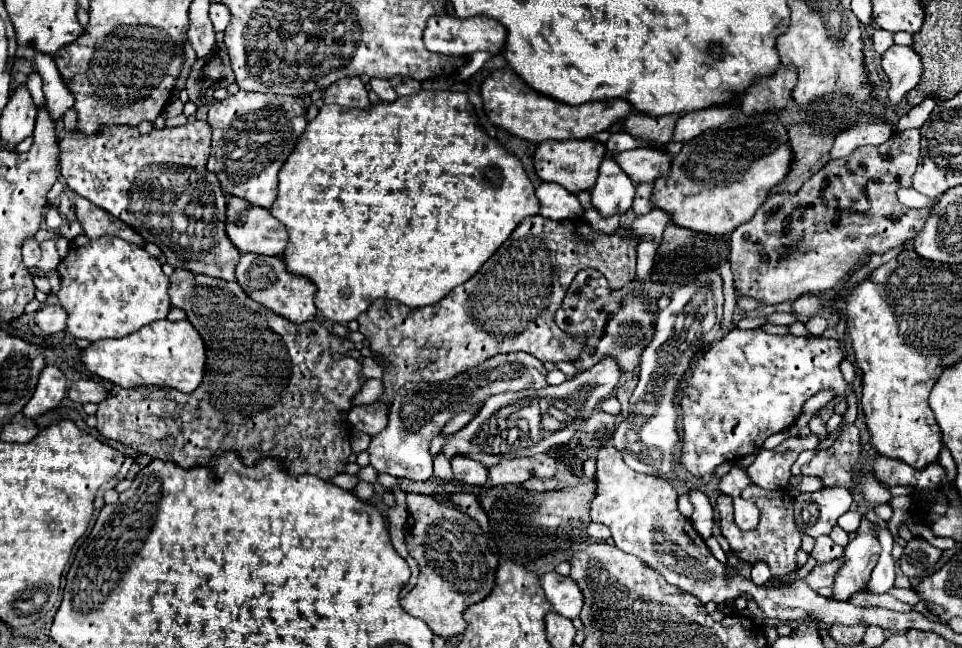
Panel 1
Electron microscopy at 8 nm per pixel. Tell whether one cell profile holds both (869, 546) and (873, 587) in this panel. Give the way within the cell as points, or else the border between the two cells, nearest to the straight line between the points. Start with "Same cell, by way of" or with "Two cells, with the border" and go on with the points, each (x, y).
Two cells, with the border (866, 589), (870, 575), (882, 552), (877, 536), (879, 526)

